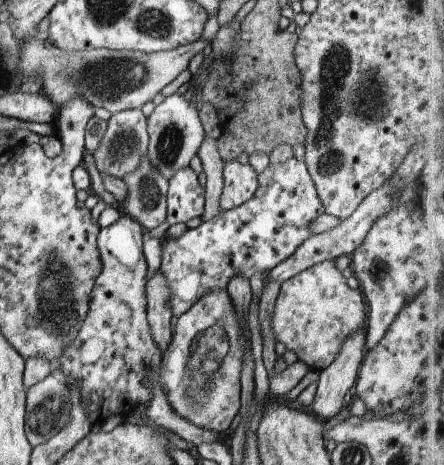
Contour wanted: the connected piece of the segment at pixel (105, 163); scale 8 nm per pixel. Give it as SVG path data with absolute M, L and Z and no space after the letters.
M142 109L117 112L107 120L106 132L100 141L100 146L93 152L97 169L101 174L123 179L126 174L134 172L140 166L142 156L147 156L148 145L147 118L142 113Z

